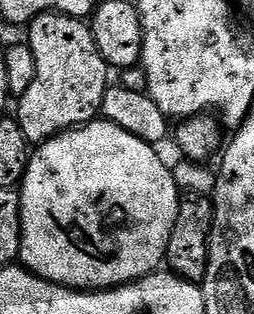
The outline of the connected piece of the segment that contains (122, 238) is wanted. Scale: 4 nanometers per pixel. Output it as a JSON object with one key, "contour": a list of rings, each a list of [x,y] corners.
{"contour":[[[95,119],[88,125],[77,129],[68,129],[56,135],[50,141],[37,146],[31,152],[30,160],[26,163],[26,174],[22,177],[20,196],[22,198],[22,252],[21,266],[42,277],[50,284],[63,285],[79,291],[102,291],[129,284],[155,272],[165,260],[168,239],[172,239],[172,227],[176,227],[180,190],[176,187],[176,179],[171,166],[162,162],[159,150],[149,145],[144,139],[136,139],[136,135],[128,135],[124,127],[116,127],[116,123],[105,119]]]}

